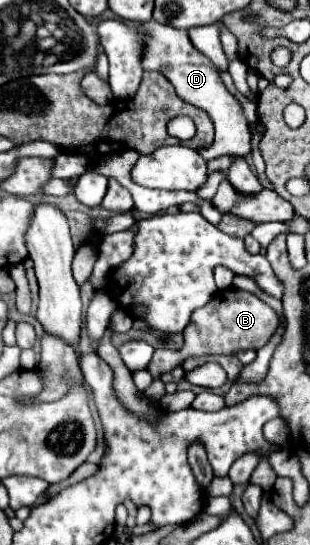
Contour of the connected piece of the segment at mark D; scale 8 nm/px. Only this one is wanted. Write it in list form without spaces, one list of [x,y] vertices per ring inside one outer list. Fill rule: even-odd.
[[[148,21],[142,25],[142,29],[148,33],[148,49],[144,53],[144,69],[148,71],[160,71],[176,89],[178,97],[190,105],[196,105],[204,109],[210,119],[214,121],[214,142],[206,148],[199,150],[199,154],[206,160],[212,160],[220,155],[248,155],[250,153],[250,133],[248,133],[248,121],[244,117],[242,103],[224,87],[218,69],[214,63],[204,57],[198,49],[192,47],[188,33],[184,29],[160,25],[156,21]]]

